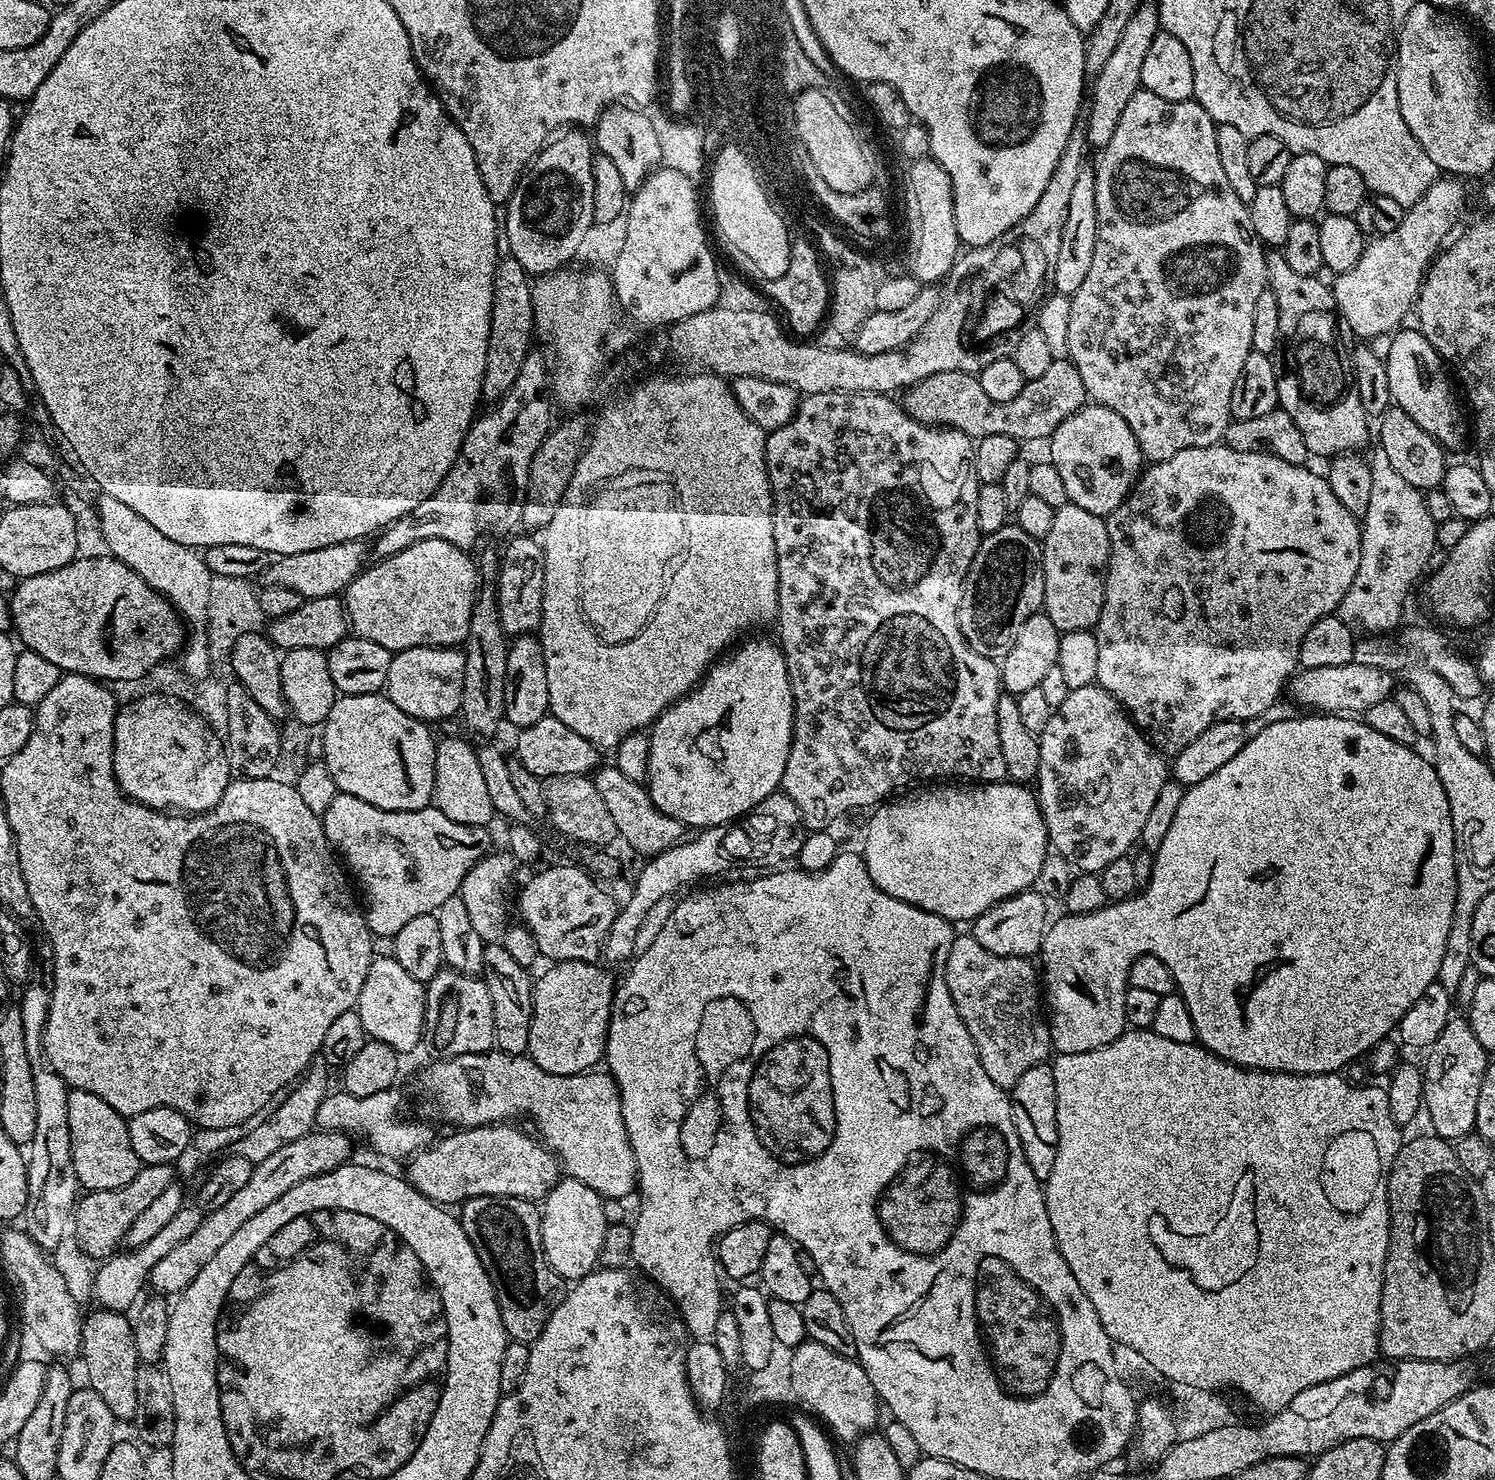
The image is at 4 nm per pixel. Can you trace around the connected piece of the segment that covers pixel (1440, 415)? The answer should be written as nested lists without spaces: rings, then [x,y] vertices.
[[[1397,331],[1391,337],[1393,340],[1388,348],[1388,356],[1386,352],[1386,378],[1390,382],[1390,394],[1395,407],[1406,410],[1406,414],[1410,414],[1410,418],[1414,418],[1422,430],[1426,430],[1445,449],[1452,450],[1464,440],[1464,416],[1456,401],[1457,389],[1453,377],[1434,346],[1430,346],[1420,331],[1404,331]]]

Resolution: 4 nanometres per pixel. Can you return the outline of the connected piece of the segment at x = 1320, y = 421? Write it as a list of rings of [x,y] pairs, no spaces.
[[[1285,376],[1279,377],[1274,389],[1277,405],[1293,419],[1298,430],[1302,431],[1302,438],[1311,455],[1328,456],[1332,458],[1337,455],[1345,455],[1351,452],[1361,451],[1369,436],[1370,417],[1362,406],[1361,398],[1346,398],[1344,403],[1333,409],[1319,411],[1310,406],[1301,394],[1297,392],[1296,384],[1287,380]]]

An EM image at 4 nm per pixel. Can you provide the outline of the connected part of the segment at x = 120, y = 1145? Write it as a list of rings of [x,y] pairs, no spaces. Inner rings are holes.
[[[81,1088],[69,1091],[66,1110],[68,1134],[72,1139],[72,1166],[76,1171],[77,1181],[85,1189],[101,1192],[126,1186],[126,1182],[133,1180],[142,1165],[130,1146],[128,1120],[110,1106],[106,1106],[106,1102],[102,1102],[98,1094],[90,1094]]]

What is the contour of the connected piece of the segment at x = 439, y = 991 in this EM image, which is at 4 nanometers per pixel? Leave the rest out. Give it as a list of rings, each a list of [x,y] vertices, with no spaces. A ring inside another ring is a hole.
[[[441,970],[426,984],[422,1036],[426,1044],[428,1040],[429,1046],[444,1056],[490,1052],[496,1042],[490,992],[479,975],[468,975],[472,974],[464,970]]]

